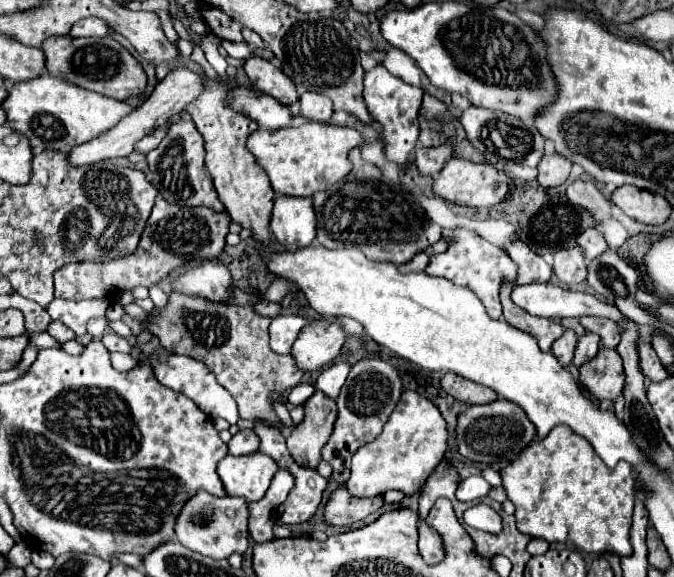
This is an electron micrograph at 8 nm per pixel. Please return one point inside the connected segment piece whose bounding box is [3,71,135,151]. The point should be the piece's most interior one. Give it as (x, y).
(46, 106)

